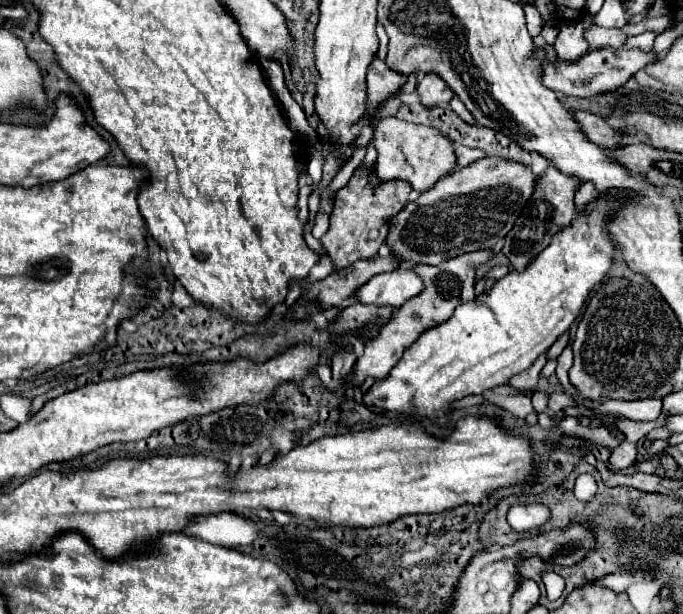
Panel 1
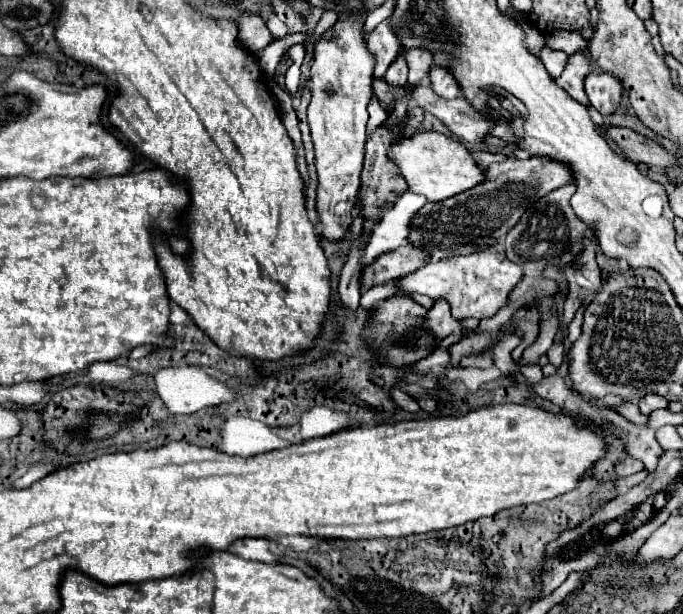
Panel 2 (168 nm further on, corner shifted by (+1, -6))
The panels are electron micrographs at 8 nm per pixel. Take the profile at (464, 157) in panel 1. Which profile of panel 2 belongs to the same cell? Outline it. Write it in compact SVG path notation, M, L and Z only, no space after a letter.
M478 151L478 153L472 153L472 159L480 165L480 167L488 167L488 165L492 165L492 163L496 163L496 161L502 161L502 159L506 159L504 155L494 155L494 153L486 153L486 151Z

